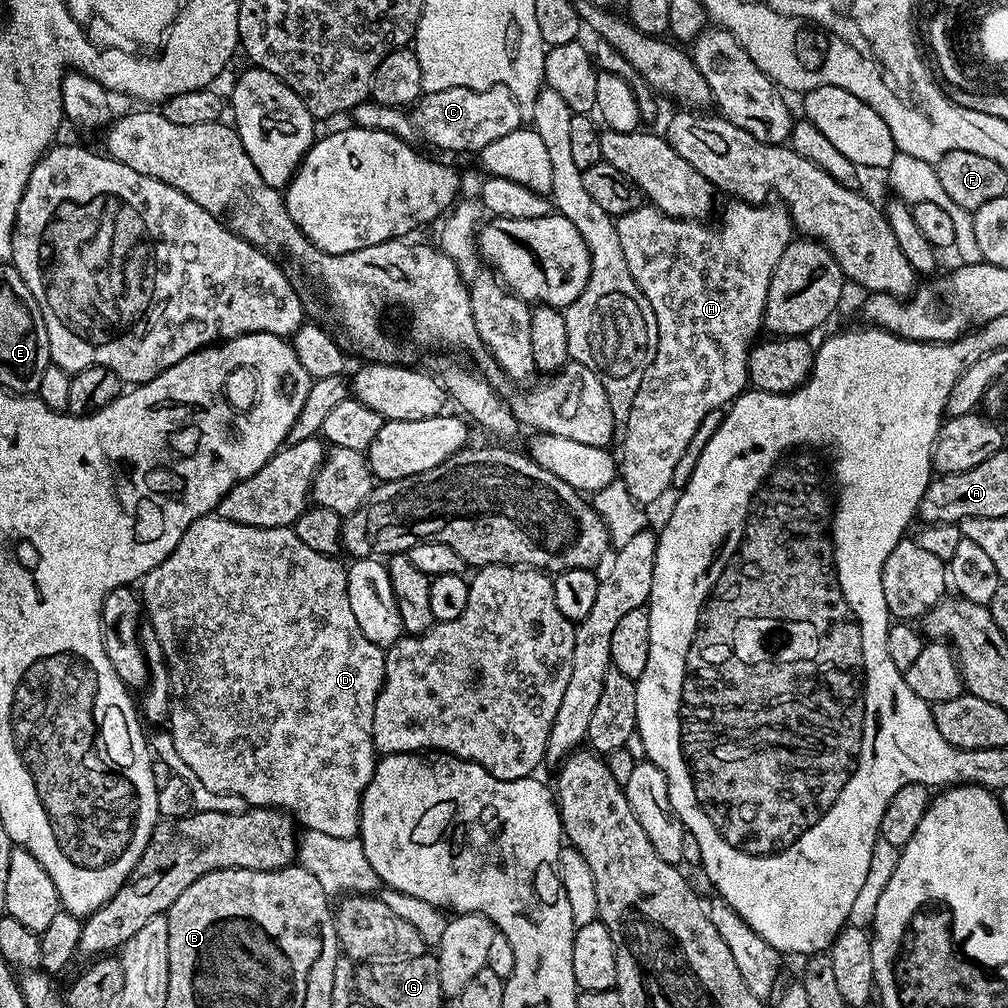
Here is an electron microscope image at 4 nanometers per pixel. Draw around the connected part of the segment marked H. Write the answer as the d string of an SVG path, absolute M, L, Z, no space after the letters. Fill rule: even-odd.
M737 199L728 203L732 204L725 206L721 224L679 220L651 206L636 208L616 220L630 274L646 302L650 302L658 322L656 353L642 378L642 386L638 386L638 394L634 394L630 418L622 428L624 453L618 456L619 479L641 506L649 506L672 488L674 466L678 466L682 450L690 446L690 438L694 438L702 418L710 410L731 405L749 387L748 354L757 339L756 331L759 333L762 328L770 278L778 258L794 239L791 215L779 203L745 204Z

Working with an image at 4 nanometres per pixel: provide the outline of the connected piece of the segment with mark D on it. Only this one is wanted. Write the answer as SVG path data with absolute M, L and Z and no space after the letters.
M215 514L199 516L186 530L186 534L182 534L182 542L178 542L178 546L174 546L172 553L158 566L154 566L154 570L150 570L144 575L142 581L142 587L144 587L144 592L142 590L142 603L147 623L154 630L154 634L158 638L158 646L162 646L164 663L168 665L170 731L173 744L175 749L178 750L178 755L182 758L182 761L186 762L186 765L193 770L193 778L206 786L207 789L216 791L218 794L237 795L244 799L248 806L274 808L285 814L291 814L301 825L304 823L303 827L307 830L322 831L325 834L330 834L331 837L350 839L355 837L360 831L360 800L364 796L366 786L374 774L378 759L378 753L372 741L372 731L374 730L374 706L384 681L385 649L379 648L374 642L370 642L370 638L366 638L366 634L362 634L362 630L358 630L358 621L354 619L354 610L350 610L348 574L345 565L343 563L340 565L338 561L339 559L331 556L318 554L318 550L310 550L310 546L306 546L306 542L302 542L302 538L298 538L298 534L291 527L259 528L258 526L242 526L238 522L223 520L221 516Z

